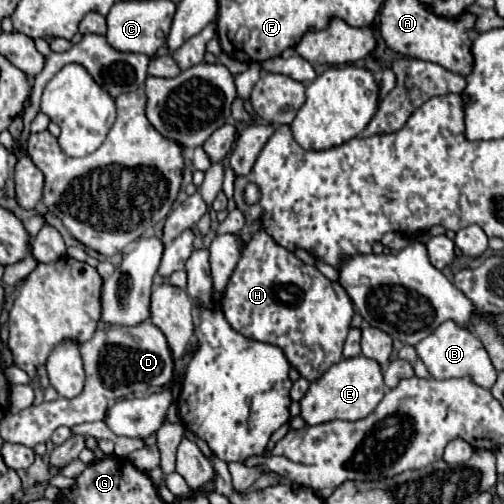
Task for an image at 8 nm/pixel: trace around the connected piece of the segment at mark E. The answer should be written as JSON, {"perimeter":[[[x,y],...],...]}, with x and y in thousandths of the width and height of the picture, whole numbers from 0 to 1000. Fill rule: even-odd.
{"perimeter":[[[722,704],[679,712],[667,724],[659,724],[635,752],[615,760],[615,772],[595,796],[595,808],[599,808],[595,823],[611,843],[635,843],[663,831],[706,835],[734,823],[746,812],[746,804],[762,788],[762,772],[766,764],[758,752],[754,724],[746,716]]]}

